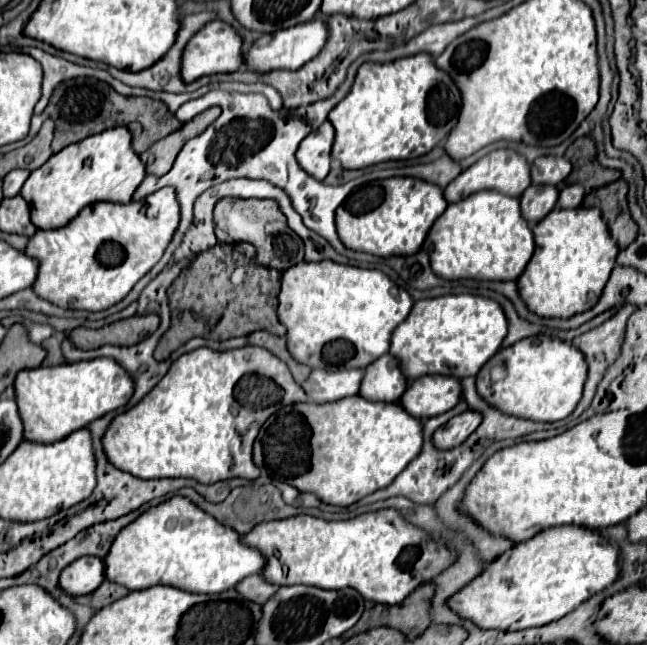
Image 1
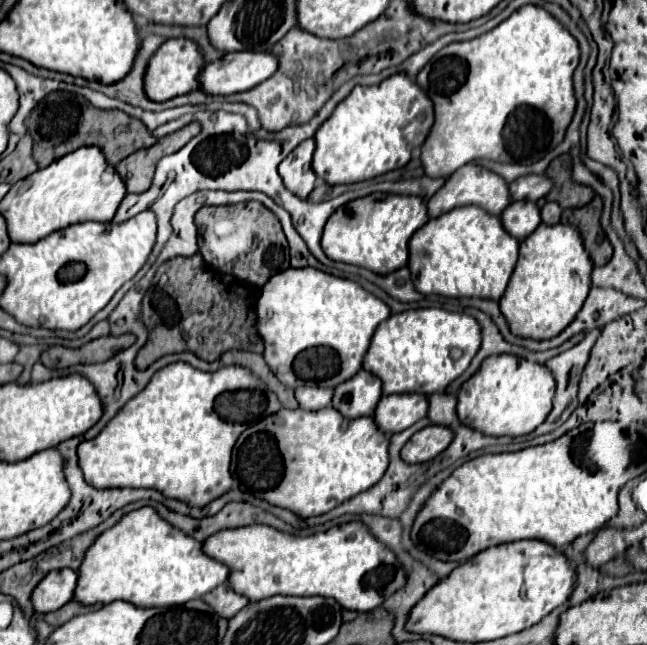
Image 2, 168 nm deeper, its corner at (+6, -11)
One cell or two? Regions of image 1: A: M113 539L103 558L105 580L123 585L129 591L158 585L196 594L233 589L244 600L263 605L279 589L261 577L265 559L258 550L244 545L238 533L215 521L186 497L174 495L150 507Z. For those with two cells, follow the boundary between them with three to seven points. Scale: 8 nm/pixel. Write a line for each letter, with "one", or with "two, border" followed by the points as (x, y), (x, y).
A: two, border (260, 574), (254, 573), (244, 576), (233, 588)

